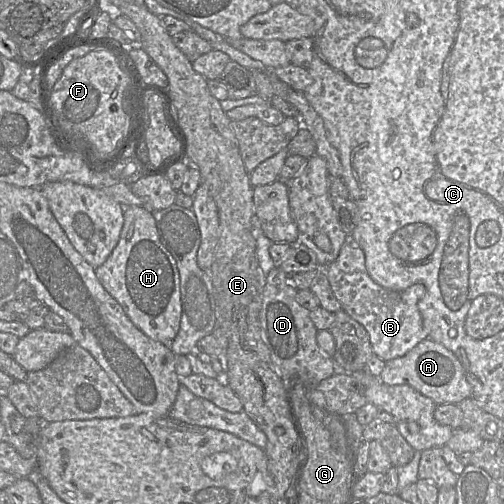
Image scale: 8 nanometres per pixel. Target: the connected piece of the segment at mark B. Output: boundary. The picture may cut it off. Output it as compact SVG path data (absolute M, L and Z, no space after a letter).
M350 239L343 244L336 260L326 268L326 273L342 310L365 328L374 355L383 361L405 355L419 342L428 338L418 309L418 302L426 291L423 284L413 284L403 291L380 286L367 272L363 250Z

